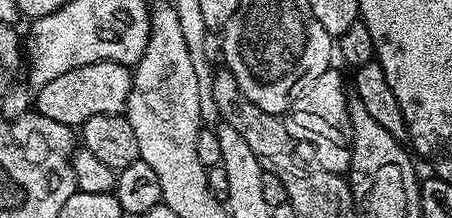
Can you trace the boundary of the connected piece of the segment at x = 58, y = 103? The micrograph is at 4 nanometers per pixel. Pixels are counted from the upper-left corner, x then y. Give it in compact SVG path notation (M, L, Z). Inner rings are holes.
M101 60L52 78L46 86L37 89L32 104L44 118L52 118L52 122L81 126L88 118L96 118L100 114L121 113L128 102L131 83L132 72L127 65Z

